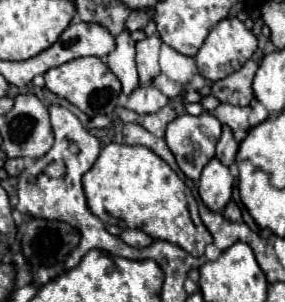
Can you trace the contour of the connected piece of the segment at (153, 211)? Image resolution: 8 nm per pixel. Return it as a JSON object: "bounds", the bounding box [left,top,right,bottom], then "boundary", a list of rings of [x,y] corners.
{"bounds":[83,143,213,257],"boundary":[[[119,143],[105,145],[101,149],[95,165],[83,175],[83,189],[85,189],[85,197],[87,197],[87,205],[89,205],[91,213],[97,215],[107,225],[141,229],[149,237],[175,243],[195,257],[201,257],[205,247],[209,243],[213,243],[211,233],[199,219],[197,201],[195,201],[191,189],[163,159],[159,159],[151,149],[147,149],[143,145],[119,145]]]}

